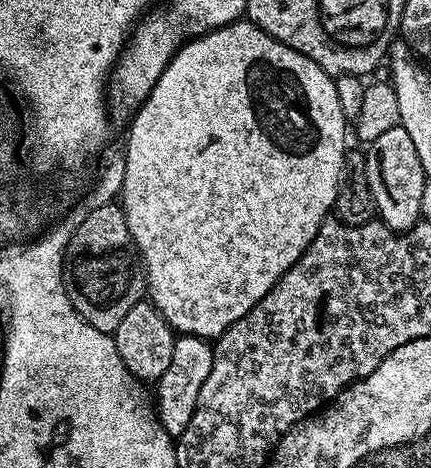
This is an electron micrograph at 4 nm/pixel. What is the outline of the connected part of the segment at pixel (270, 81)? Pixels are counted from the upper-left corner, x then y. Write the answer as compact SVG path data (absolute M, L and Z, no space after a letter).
M239 19L230 25L225 25L219 29L213 29L211 33L203 33L195 36L193 39L187 40L185 43L179 45L177 52L174 53L173 59L164 67L160 79L156 79L156 87L152 87L152 91L146 96L145 101L137 106L137 108L133 110L133 113L134 118L130 121L130 134L126 137L126 162L121 162L120 165L122 171L120 204L122 206L122 213L126 216L128 231L134 240L134 248L142 262L142 268L146 271L148 300L151 305L155 305L160 311L160 315L164 315L166 324L174 330L175 334L188 337L217 339L221 337L225 329L232 327L232 323L236 323L244 315L248 315L248 311L252 311L252 307L256 307L256 303L260 303L260 299L264 299L264 295L268 295L268 291L271 287L298 262L302 252L312 243L316 231L320 231L322 222L331 216L334 201L338 197L338 186L342 183L342 167L346 163L346 155L348 152L348 146L346 146L346 129L348 133L348 122L344 115L344 111L340 111L340 98L336 95L334 78L323 71L316 63L312 63L312 59L300 55L300 51L288 47L282 41L276 40L275 37L269 37L259 25L253 25L249 19Z

